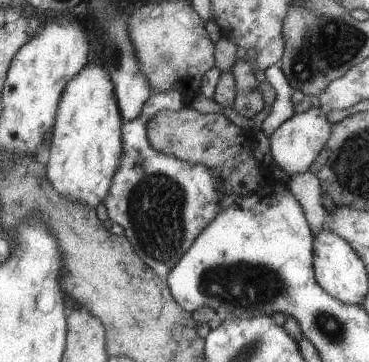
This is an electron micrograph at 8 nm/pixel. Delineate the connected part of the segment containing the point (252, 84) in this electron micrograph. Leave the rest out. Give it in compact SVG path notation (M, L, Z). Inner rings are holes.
M236 58L230 74L234 78L236 94L233 99L233 108L244 118L252 118L264 108L264 102L257 91L259 82L254 77L252 63Z

